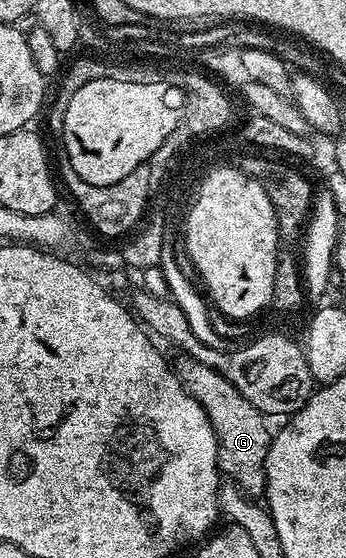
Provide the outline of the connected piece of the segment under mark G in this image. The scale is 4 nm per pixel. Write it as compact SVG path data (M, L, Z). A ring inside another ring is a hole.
M183 356L181 360L176 365L178 378L198 400L200 407L204 407L218 440L218 468L221 476L229 479L247 495L261 494L266 487L266 460L272 440L272 429L266 426L267 418L217 370L202 366L188 356Z

